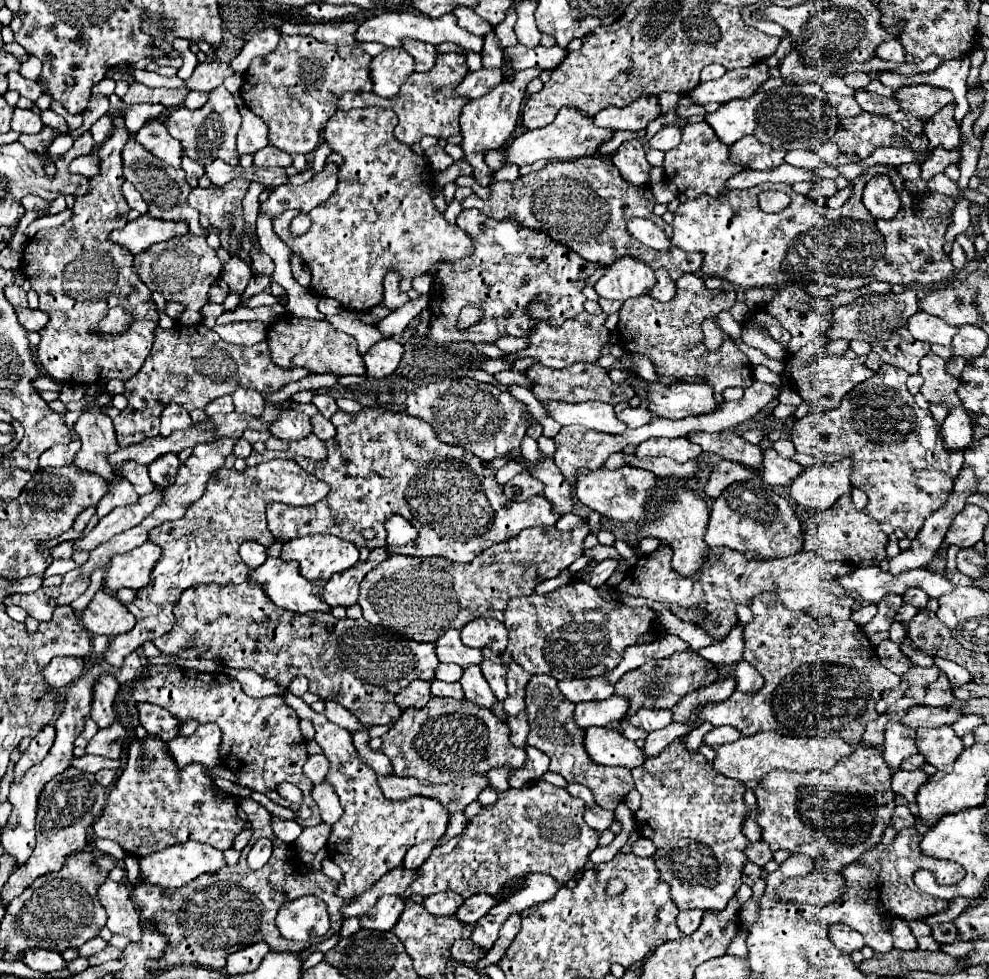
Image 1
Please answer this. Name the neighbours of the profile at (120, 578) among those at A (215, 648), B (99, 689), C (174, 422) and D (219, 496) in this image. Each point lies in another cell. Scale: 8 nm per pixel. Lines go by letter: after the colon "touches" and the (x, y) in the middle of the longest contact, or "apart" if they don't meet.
A: apart
B: apart
C: apart
D: touches (154, 564)

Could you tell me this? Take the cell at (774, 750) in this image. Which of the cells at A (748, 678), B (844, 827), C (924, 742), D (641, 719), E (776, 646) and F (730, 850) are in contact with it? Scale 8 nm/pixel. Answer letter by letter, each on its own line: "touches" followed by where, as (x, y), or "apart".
A: apart
B: touches (808, 771)
C: apart
D: apart
E: touches (800, 736)
F: touches (726, 775)

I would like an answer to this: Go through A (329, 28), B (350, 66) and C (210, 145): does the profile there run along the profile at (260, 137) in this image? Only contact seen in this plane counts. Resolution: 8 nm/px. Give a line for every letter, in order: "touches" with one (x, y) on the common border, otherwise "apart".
A: apart
B: touches (262, 121)
C: touches (238, 132)

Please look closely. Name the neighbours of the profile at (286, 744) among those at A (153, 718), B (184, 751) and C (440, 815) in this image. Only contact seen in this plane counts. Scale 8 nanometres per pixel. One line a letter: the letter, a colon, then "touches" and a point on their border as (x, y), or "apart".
A: touches (163, 708)
B: touches (221, 737)
C: touches (262, 697)

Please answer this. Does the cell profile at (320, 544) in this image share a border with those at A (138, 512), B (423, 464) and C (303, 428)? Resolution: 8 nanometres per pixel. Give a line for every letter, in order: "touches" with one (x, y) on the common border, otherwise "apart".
A: apart
B: touches (327, 534)
C: apart

